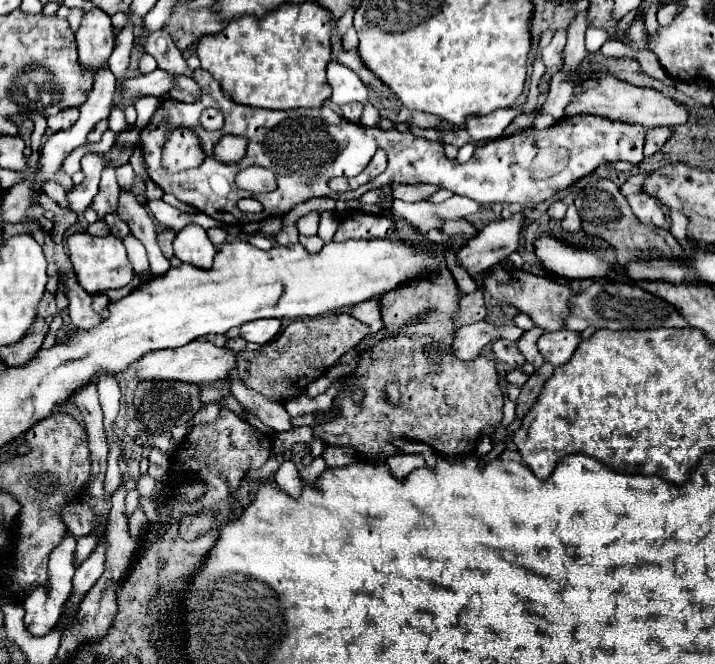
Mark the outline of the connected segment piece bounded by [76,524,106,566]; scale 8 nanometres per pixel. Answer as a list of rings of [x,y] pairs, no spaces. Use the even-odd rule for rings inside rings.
[[[102,524],[102,526],[98,526],[94,532],[90,532],[88,536],[78,538],[78,548],[76,548],[76,566],[82,564],[82,560],[84,560],[84,558],[94,550],[94,546],[98,544],[98,540],[100,540],[104,528],[106,528],[106,526]]]

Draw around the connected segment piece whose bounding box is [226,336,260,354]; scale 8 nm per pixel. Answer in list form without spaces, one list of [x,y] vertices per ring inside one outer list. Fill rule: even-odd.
[[[238,336],[238,338],[230,338],[228,344],[226,344],[226,348],[238,354],[238,352],[244,352],[244,350],[258,350],[260,346],[258,344],[250,344],[250,342],[246,342],[244,338]]]

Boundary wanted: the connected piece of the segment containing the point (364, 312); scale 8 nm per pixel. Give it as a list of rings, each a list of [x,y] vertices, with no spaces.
[[[378,300],[374,302],[364,302],[364,304],[358,304],[356,308],[352,308],[352,316],[358,318],[360,322],[368,324],[370,326],[370,332],[380,332],[384,328],[382,320],[380,320],[380,308],[378,308]]]

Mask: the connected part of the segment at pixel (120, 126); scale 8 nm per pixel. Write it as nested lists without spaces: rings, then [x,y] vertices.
[[[116,104],[116,106],[112,106],[112,112],[110,112],[110,116],[108,116],[108,122],[110,122],[110,130],[112,132],[122,132],[124,128],[128,128],[128,122],[126,122],[126,116],[124,116],[124,110]]]

